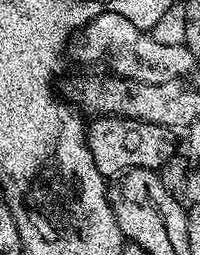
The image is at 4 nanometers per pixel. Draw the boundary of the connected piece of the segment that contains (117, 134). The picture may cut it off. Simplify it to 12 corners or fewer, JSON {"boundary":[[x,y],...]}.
{"boundary":[[102,115],[87,124],[106,177],[156,171],[177,154],[177,132]]}

